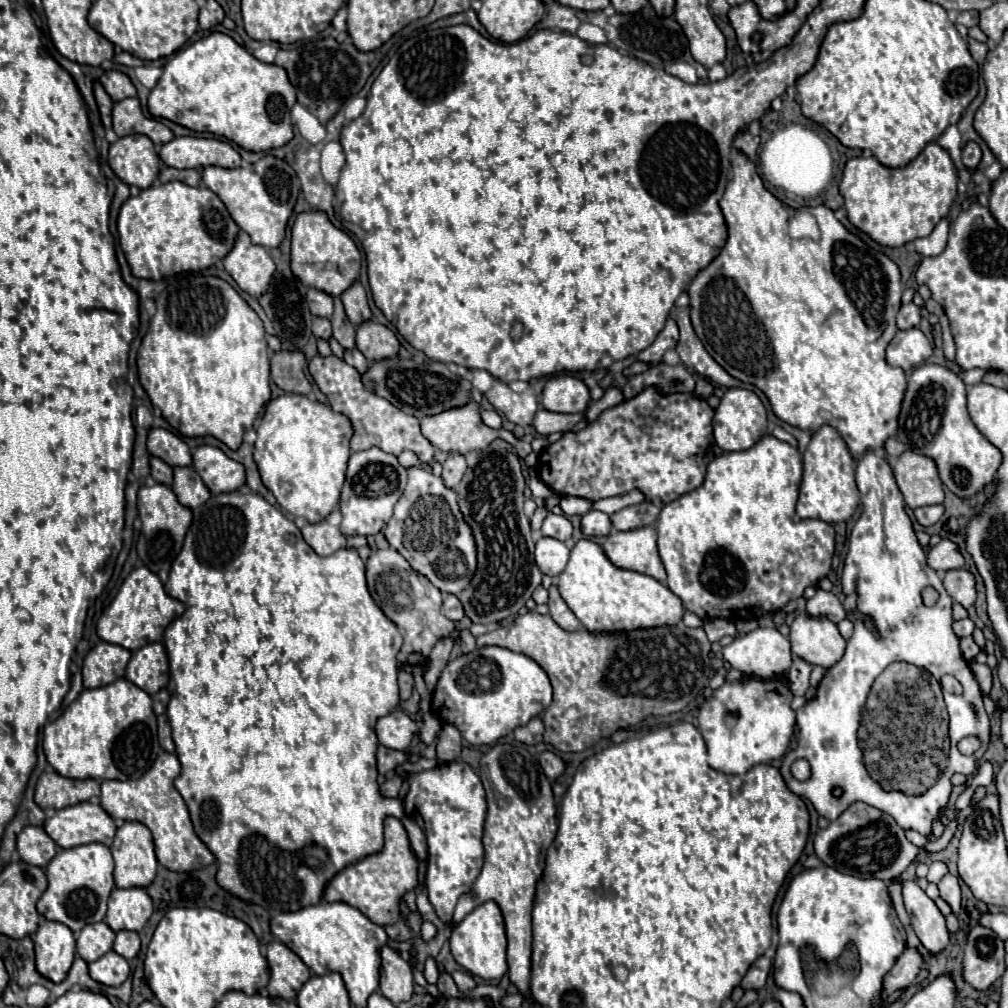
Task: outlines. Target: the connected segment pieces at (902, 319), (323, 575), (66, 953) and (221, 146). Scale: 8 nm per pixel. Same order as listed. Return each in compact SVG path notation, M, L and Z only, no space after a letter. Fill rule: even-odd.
M914 303L902 305L902 309L898 311L898 317L896 317L896 323L898 323L898 329L916 327L920 323L920 309Z
M230 491L212 495L204 505L194 509L194 519L186 533L182 551L174 559L166 581L166 593L186 605L184 613L164 631L164 647L170 663L170 703L166 711L172 727L172 739L176 737L176 755L182 763L182 773L174 781L174 787L188 805L196 835L218 859L218 883L240 899L262 905L270 913L280 913L282 909L302 909L302 905L318 903L322 899L322 885L326 885L338 869L344 869L350 861L358 861L358 857L366 857L366 853L378 853L378 849L382 849L382 817L386 817L386 813L392 817L404 815L400 799L386 801L386 797L378 797L378 771L374 761L374 749L378 749L374 721L386 713L392 713L400 701L396 683L396 653L402 647L402 633L374 603L366 587L364 571L366 565L358 557L356 549L344 547L328 557L322 557L314 553L294 521L288 519L278 507L270 505L258 493Z
M42 919L34 935L34 949L38 971L50 981L58 983L66 977L74 961L76 953L74 933L58 921Z
M174 137L160 147L158 155L176 169L204 169L206 165L232 169L240 165L240 155L230 143L204 137Z

